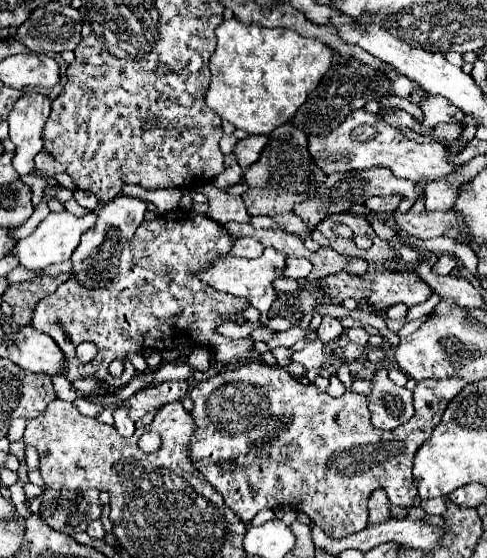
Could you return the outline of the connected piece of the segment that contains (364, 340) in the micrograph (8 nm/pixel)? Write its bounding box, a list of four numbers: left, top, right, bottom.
[347,327,370,346]

